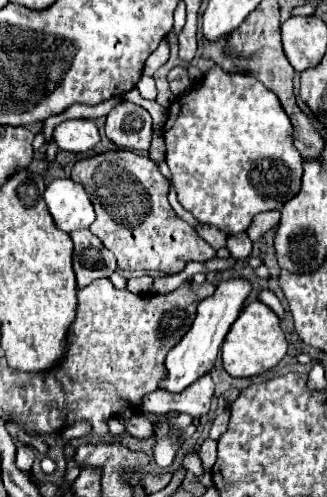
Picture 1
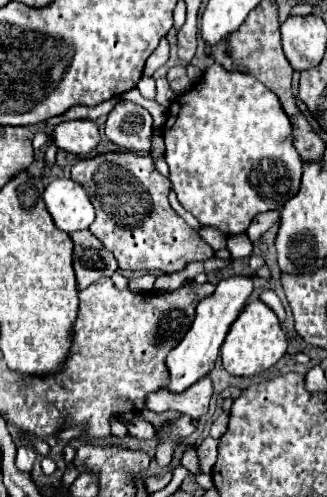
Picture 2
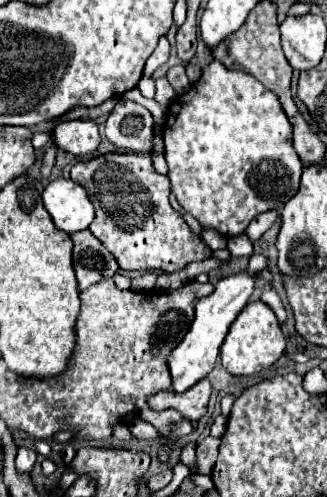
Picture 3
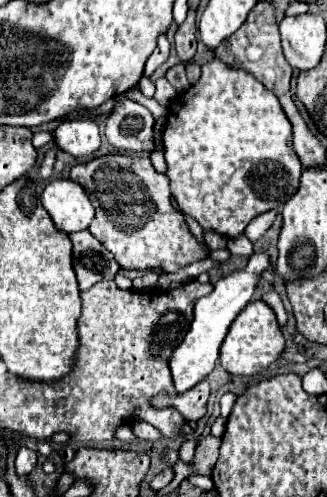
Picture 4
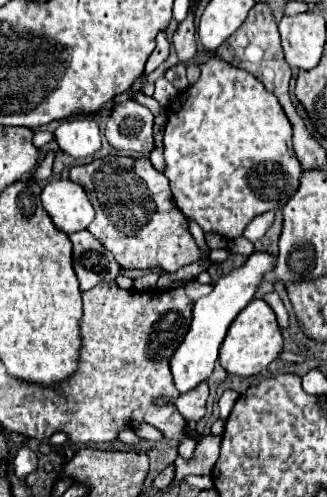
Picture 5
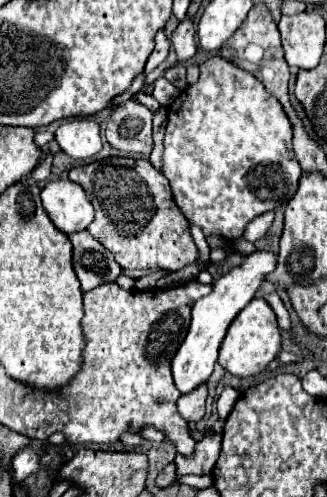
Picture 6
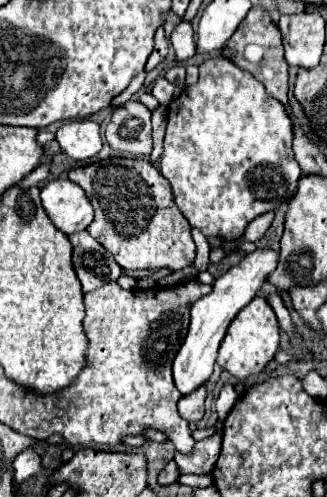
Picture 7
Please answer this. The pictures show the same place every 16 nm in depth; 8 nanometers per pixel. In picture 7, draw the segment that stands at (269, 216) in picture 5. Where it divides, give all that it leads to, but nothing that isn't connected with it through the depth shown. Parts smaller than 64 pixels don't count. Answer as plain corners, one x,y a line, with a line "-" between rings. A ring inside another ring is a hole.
268,212
264,216
258,216
256,220
252,220
252,224
248,224
244,236
240,238
241,241
256,242
258,238
264,236
266,232
266,226
272,224
272,218
274,218
274,212

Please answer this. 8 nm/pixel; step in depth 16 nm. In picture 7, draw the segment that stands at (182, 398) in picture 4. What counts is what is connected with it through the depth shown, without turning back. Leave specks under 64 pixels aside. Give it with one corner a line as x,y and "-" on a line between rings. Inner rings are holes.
204,386
194,390
192,394
188,396
182,396
178,400
178,412
180,416
190,422
190,424
196,424
202,420
202,414
204,414
204,400
206,400
206,390

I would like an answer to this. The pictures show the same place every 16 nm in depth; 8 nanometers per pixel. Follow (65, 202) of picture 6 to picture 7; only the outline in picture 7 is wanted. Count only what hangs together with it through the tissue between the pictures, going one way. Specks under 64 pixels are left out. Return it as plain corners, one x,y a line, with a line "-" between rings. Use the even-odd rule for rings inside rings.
50,180
42,192
42,206
52,224
66,236
86,230
94,218
94,210
84,190
70,180

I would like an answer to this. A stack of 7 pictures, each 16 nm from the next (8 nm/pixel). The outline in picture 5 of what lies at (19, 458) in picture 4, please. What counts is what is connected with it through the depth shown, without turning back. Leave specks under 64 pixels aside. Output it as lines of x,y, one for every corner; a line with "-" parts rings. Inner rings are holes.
20,448
14,456
14,474
18,480
24,480
28,474
38,470
38,454
30,448

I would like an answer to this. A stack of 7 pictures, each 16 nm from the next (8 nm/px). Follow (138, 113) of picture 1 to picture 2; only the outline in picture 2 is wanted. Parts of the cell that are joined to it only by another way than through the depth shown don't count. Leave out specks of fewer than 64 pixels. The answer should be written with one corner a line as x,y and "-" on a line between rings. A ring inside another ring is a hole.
120,100
106,120
106,138
118,146
118,150
144,152
152,148
152,116
146,108

